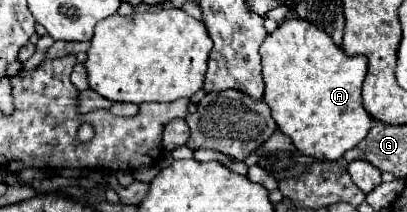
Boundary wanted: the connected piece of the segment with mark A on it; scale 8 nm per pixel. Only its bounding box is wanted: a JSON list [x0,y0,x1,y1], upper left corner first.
[261,17,373,161]

